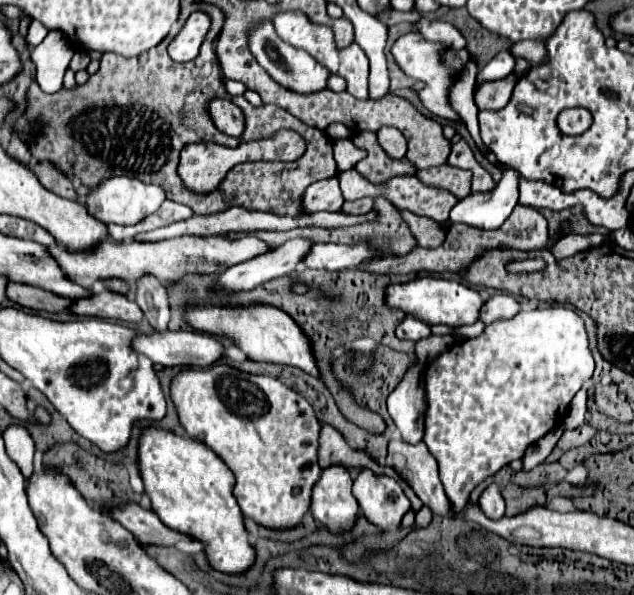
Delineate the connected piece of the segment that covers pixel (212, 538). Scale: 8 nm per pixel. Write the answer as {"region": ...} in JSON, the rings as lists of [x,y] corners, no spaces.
{"region":[[[142,427],[138,437],[138,469],[144,493],[150,497],[152,509],[162,523],[202,541],[214,569],[240,573],[254,563],[254,549],[248,543],[242,513],[232,495],[234,475],[212,449],[206,449],[202,439],[182,437],[162,427]]]}

